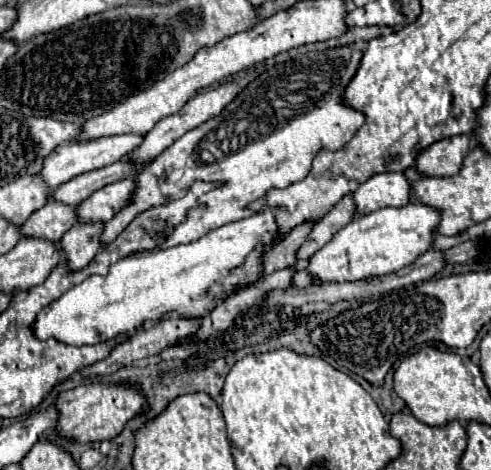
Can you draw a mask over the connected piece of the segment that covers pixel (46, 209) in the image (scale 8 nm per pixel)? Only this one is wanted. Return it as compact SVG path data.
M47 201L41 209L33 211L29 219L19 227L23 237L59 241L65 231L77 223L75 207L57 205L57 201Z

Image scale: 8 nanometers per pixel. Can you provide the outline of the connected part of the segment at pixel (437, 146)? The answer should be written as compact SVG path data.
M455 135L441 139L419 153L415 167L427 177L451 177L457 175L463 167L463 159L469 151L471 137Z

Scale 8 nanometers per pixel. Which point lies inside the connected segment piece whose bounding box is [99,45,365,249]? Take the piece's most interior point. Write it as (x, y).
(268, 136)

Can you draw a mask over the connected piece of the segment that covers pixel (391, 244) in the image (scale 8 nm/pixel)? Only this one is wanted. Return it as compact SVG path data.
M407 203L403 207L385 207L353 219L343 227L309 263L309 273L325 283L361 281L381 277L413 263L419 255L433 247L433 233L441 221L441 211L425 203Z

